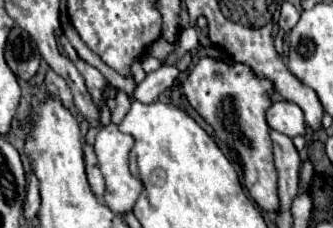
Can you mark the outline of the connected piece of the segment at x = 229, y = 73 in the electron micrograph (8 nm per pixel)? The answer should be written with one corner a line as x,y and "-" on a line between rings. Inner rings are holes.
211,57
199,59
199,63
189,73
183,83
183,93
189,105
215,129
215,135
231,147
243,165
245,187
249,189
253,201
263,211
279,211
277,195
277,171
273,165
273,145
269,137
269,125
265,121
265,111
271,105
273,85
267,79
259,79
243,63
227,65

